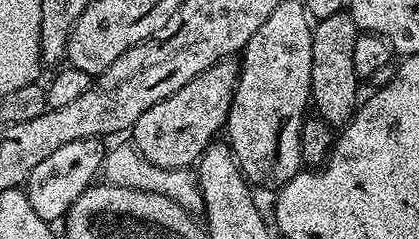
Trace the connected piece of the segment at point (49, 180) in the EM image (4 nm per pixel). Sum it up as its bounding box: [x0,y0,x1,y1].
[25,137,105,223]

